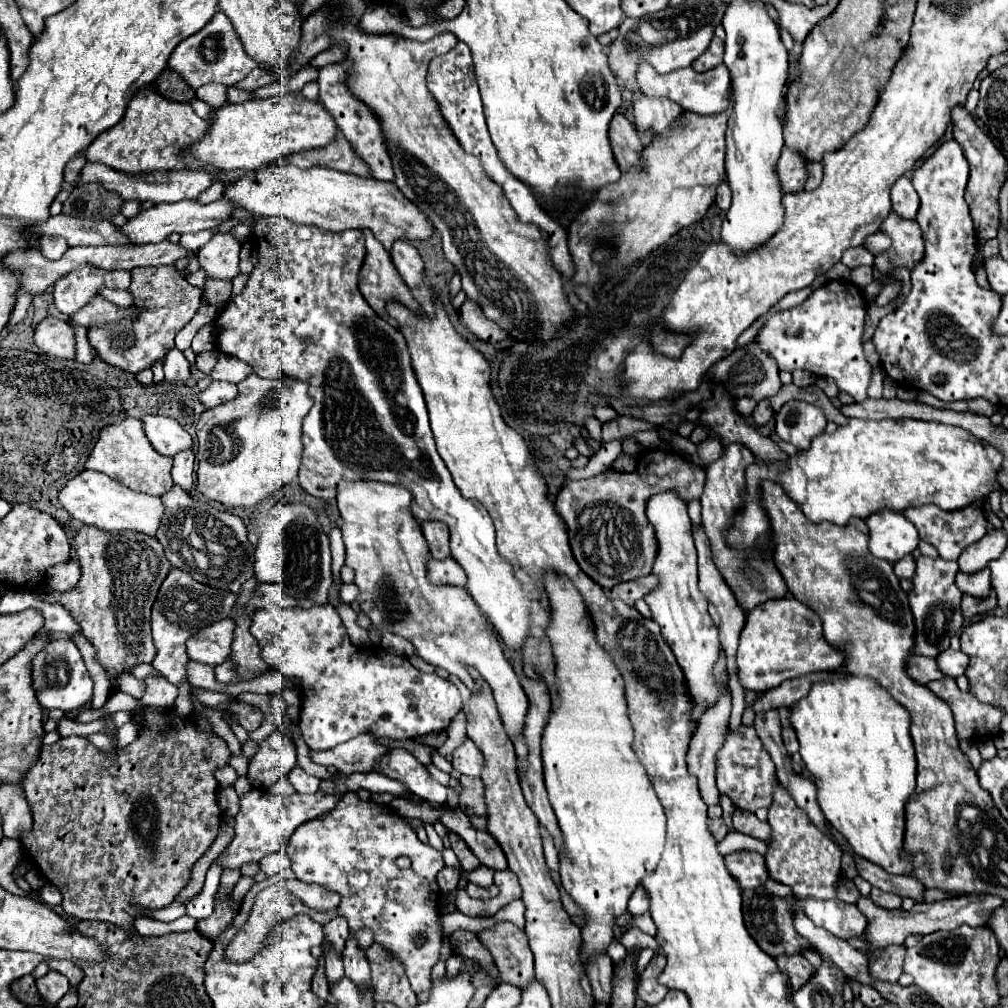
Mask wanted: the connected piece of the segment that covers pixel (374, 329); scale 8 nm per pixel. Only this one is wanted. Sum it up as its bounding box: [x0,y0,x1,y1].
[215,217,531,657]

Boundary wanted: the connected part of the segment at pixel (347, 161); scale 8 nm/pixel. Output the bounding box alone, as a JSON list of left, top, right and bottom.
[277,133,371,177]

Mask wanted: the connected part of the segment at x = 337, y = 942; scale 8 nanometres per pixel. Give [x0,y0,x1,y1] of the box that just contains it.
[323,917,349,953]

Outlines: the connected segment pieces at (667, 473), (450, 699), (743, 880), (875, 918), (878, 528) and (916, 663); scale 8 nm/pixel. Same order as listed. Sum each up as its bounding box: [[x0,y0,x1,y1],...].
[[555,451,705,591],[261,605,463,751],[725,850,767,889],[849,895,1003,949],[867,509,919,563],[907,655,945,685]]

